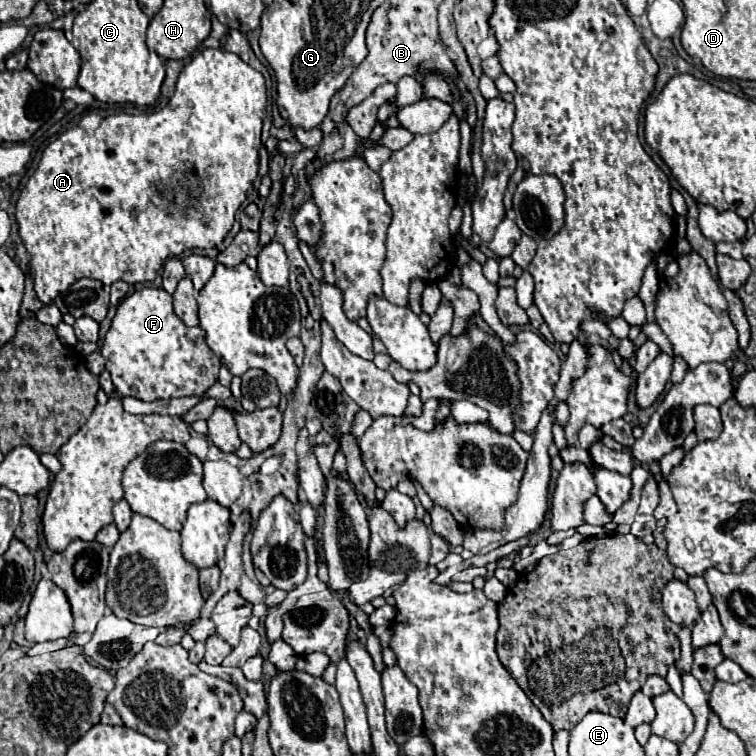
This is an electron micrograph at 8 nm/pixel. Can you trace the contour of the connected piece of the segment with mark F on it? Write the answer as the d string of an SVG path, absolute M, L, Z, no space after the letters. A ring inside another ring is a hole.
M163 288L135 290L117 306L117 314L101 346L101 356L107 360L107 370L117 392L143 402L203 396L217 382L221 366L221 360L205 342L205 332L199 326L189 328L179 320L173 312L171 294Z

